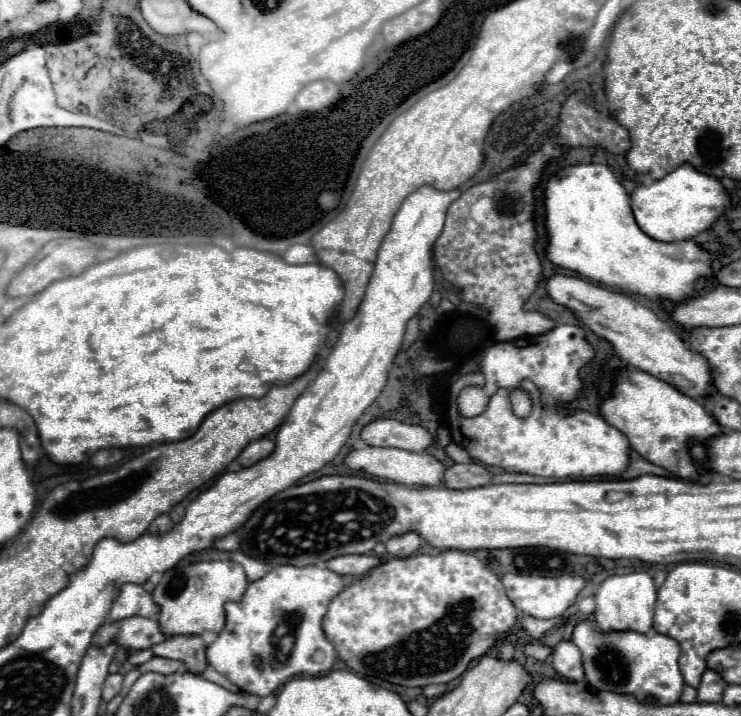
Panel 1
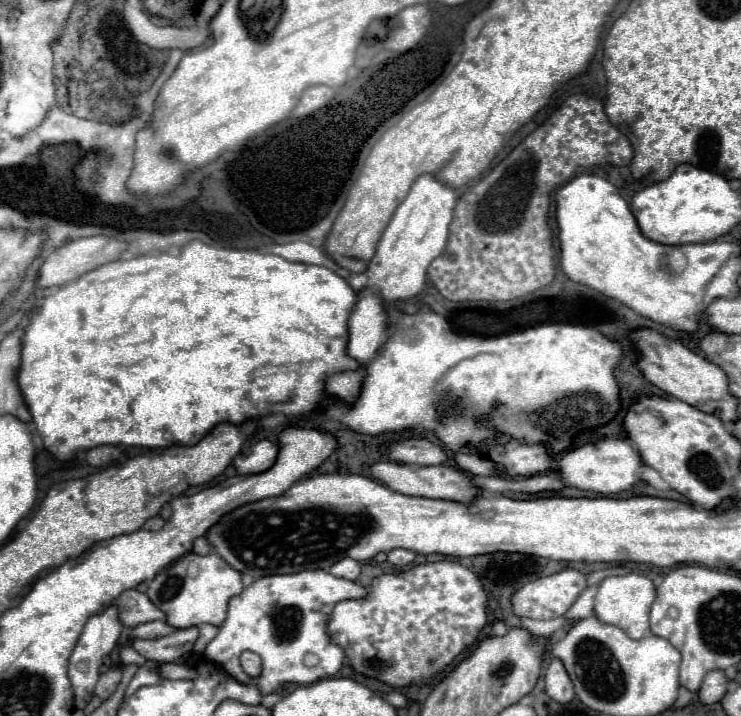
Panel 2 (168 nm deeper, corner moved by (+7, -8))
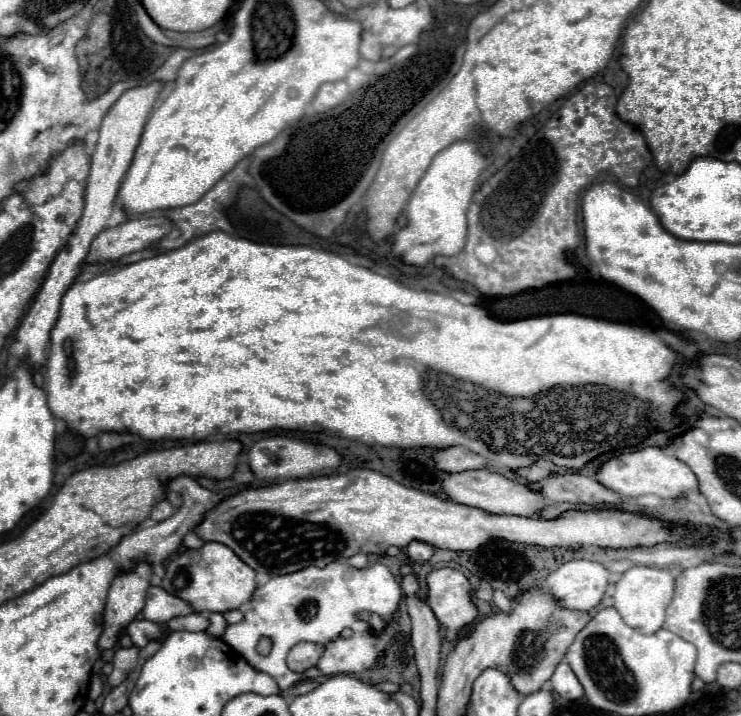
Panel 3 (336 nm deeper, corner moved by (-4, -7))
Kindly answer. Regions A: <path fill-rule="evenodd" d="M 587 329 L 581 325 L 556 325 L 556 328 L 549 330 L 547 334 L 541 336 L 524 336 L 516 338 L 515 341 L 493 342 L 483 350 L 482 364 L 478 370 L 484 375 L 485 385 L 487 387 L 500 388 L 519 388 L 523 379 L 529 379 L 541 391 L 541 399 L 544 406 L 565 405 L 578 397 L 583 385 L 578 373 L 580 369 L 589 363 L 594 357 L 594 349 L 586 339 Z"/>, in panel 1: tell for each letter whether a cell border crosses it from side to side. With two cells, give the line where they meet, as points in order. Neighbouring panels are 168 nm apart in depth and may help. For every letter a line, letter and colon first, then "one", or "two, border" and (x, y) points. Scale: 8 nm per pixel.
A: one

